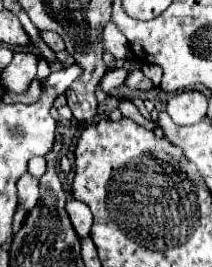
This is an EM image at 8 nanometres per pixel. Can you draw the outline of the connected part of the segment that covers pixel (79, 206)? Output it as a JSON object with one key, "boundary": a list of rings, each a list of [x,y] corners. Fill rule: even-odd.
{"boundary":[[[69,199],[69,201],[67,201],[67,213],[69,213],[69,217],[71,217],[71,223],[73,223],[77,235],[79,235],[79,237],[89,235],[89,231],[91,231],[91,223],[93,223],[91,209],[89,209],[83,201]]]}

